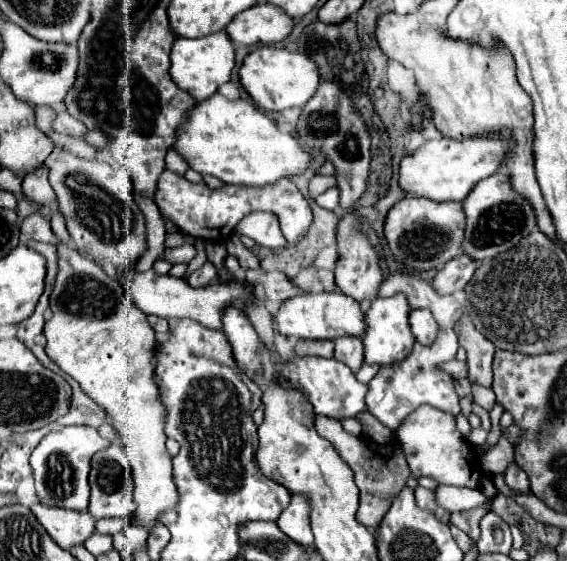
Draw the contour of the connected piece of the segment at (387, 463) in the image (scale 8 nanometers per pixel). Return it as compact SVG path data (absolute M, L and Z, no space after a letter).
M316 417L316 431L328 439L342 455L342 459L350 465L350 469L356 475L356 485L360 489L360 507L358 507L358 521L369 528L375 528L374 521L380 521L386 513L386 509L390 509L392 499L400 493L402 485L406 485L406 479L410 477L410 469L406 463L406 455L402 445L390 443L390 445L378 445L378 453L370 447L370 443L360 437L360 435L350 435L342 429L340 421L330 419L330 417Z

